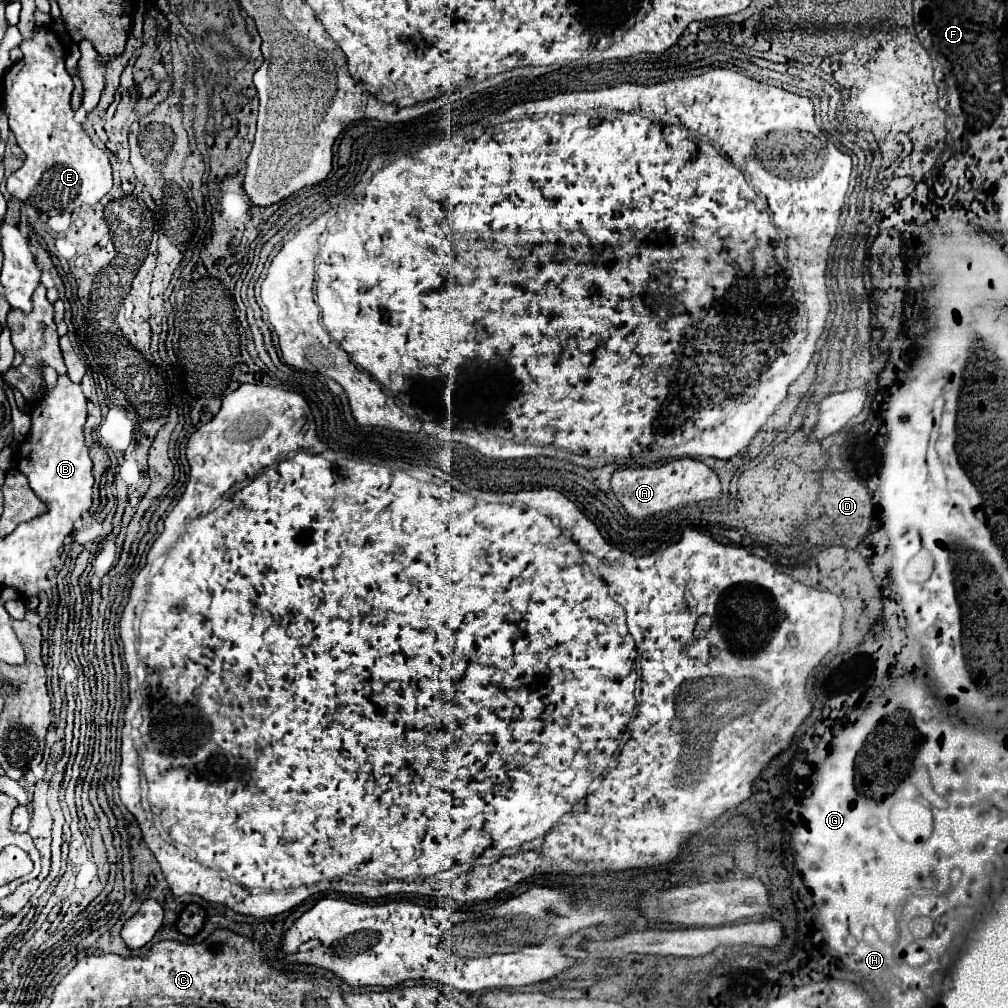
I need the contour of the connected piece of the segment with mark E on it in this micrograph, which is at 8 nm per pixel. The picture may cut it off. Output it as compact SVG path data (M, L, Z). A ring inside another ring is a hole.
M35 26L33 36L23 40L19 48L23 52L23 58L17 64L13 64L5 74L3 110L9 116L9 128L15 134L17 144L27 158L25 164L7 178L7 192L29 206L43 210L43 214L49 214L49 210L53 208L55 214L63 214L63 210L75 210L75 206L93 206L111 190L113 170L107 152L99 150L91 142L81 122L77 122L75 110L71 108L71 94L75 90L75 84L69 72L65 70L65 46L51 28Z

